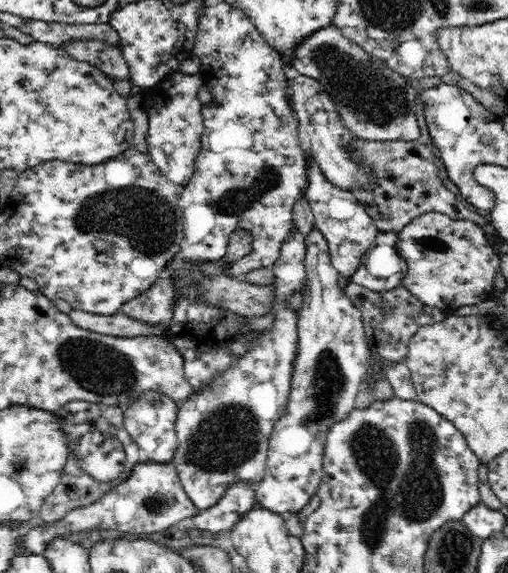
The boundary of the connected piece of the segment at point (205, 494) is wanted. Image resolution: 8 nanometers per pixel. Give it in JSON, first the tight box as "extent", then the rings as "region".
{"extent":[172,228,306,509],"region":[[[294,228],[282,242],[280,252],[283,265],[273,269],[275,287],[271,287],[273,289],[272,304],[274,304],[275,292],[277,292],[277,299],[279,299],[277,307],[273,309],[275,325],[239,361],[233,361],[231,367],[214,375],[213,379],[201,389],[196,389],[182,402],[182,407],[178,409],[176,434],[179,445],[172,462],[176,467],[181,486],[184,487],[196,509],[212,508],[235,484],[257,485],[263,480],[269,442],[276,422],[285,415],[289,392],[292,391],[293,373],[296,371],[296,359],[300,353],[300,347],[297,344],[299,313],[289,309],[287,297],[283,297],[283,295],[293,295],[305,285],[306,245],[304,241],[304,234]]]}

